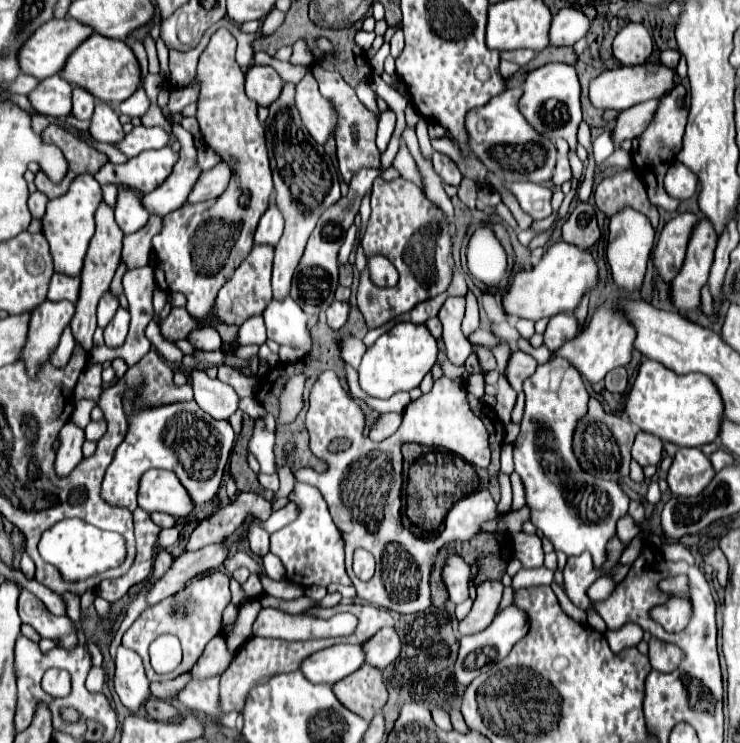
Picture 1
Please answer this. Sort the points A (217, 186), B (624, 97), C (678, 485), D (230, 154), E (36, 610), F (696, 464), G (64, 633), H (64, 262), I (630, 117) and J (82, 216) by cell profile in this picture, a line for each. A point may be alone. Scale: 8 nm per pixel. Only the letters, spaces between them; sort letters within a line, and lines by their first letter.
A
B
C F
D
E G
H J
I

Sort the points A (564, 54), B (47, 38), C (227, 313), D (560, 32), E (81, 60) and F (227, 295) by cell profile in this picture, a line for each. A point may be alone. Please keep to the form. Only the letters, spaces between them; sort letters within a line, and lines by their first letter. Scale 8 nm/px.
A
B
C F
D
E

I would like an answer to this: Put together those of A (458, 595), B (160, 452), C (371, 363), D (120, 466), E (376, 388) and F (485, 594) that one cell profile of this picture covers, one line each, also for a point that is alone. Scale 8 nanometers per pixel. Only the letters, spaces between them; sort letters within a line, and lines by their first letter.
A
B D
C E
F

